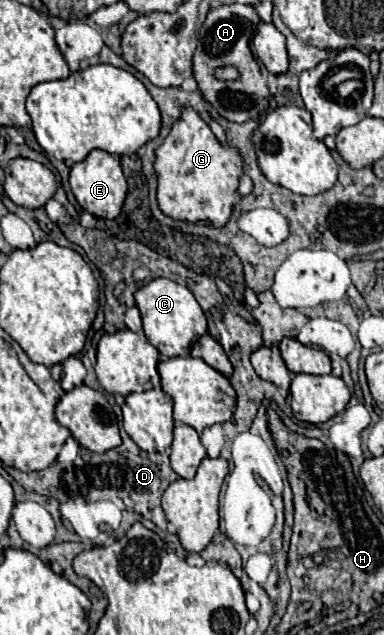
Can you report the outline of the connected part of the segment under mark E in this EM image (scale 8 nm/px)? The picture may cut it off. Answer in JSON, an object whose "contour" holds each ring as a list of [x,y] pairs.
{"contour":[[[99,149],[91,151],[87,155],[87,159],[83,159],[81,163],[75,163],[71,167],[69,181],[71,181],[71,191],[83,211],[89,211],[91,215],[95,215],[99,219],[115,219],[121,213],[121,207],[127,197],[127,181],[125,181],[119,161],[113,155],[99,151]]]}

